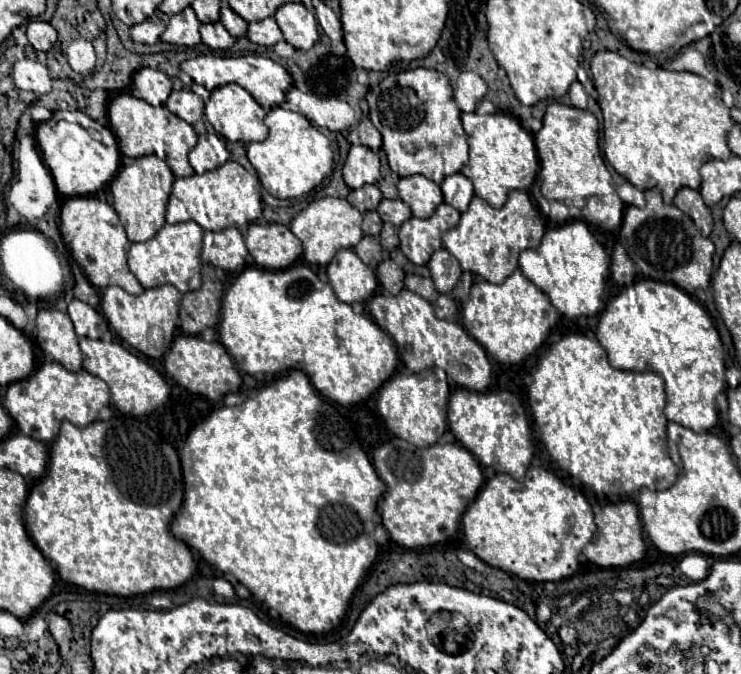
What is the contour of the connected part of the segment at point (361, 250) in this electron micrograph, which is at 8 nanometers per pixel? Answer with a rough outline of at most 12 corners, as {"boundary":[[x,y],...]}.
{"boundary":[[363,236],[355,252],[367,266],[383,260],[377,236]]}

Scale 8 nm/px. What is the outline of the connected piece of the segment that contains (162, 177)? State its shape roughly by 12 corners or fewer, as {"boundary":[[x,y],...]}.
{"boundary":[[155,154],[125,160],[111,182],[131,242],[165,224],[173,172]]}

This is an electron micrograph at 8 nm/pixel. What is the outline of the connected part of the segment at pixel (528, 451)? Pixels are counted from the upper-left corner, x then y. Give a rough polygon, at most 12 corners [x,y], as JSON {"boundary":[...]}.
{"boundary":[[459,388],[449,426],[479,464],[523,480],[531,428],[511,392]]}

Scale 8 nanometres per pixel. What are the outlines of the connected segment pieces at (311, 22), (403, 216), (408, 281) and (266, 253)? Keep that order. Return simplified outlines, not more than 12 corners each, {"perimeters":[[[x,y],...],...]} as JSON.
{"perimeters":[[[303,4],[275,12],[285,40],[309,50],[319,38],[317,20]],[[383,198],[377,212],[383,222],[401,226],[411,216],[403,200]],[[405,276],[405,288],[431,304],[439,298],[431,278]],[[251,224],[255,264],[281,270],[299,260],[301,240],[283,224]]]}

